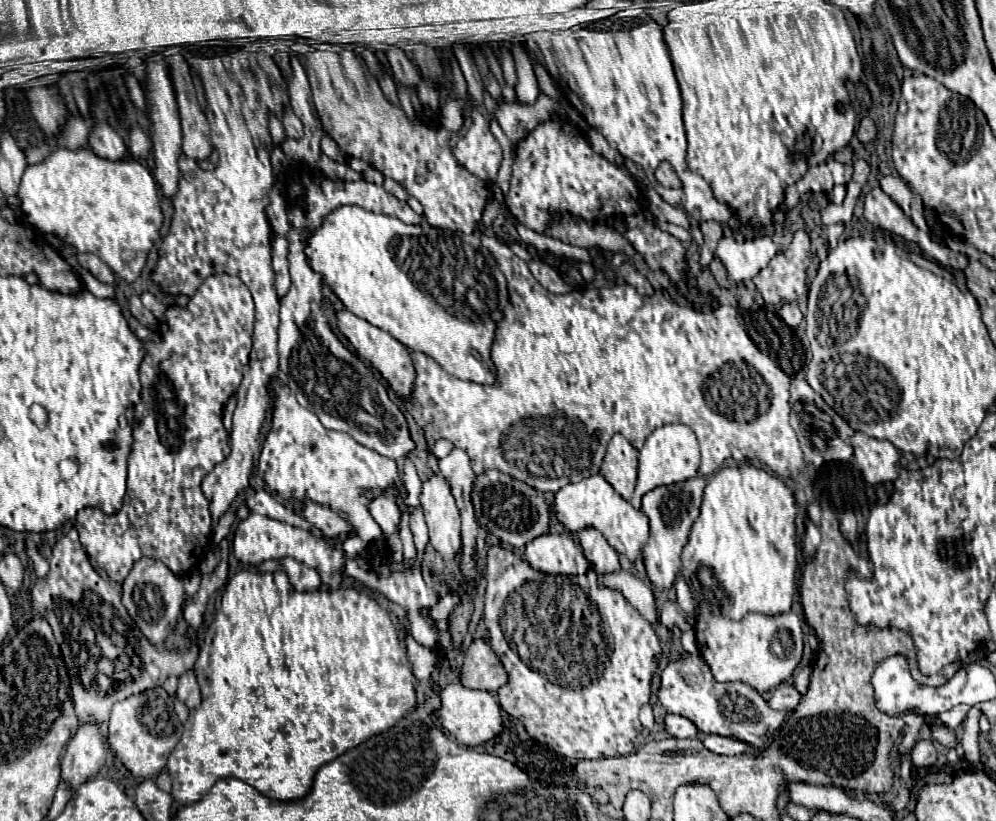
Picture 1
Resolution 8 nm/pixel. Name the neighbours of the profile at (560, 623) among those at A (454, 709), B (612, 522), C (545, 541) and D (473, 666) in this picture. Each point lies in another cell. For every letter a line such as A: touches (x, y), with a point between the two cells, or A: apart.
A: touches (499, 705)
B: apart
C: touches (534, 567)
D: touches (501, 664)

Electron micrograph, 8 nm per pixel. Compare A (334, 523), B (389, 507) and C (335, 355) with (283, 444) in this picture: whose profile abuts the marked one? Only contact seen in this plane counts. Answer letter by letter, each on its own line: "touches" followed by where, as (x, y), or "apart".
A: touches (319, 503)
B: touches (372, 517)
C: touches (337, 429)

